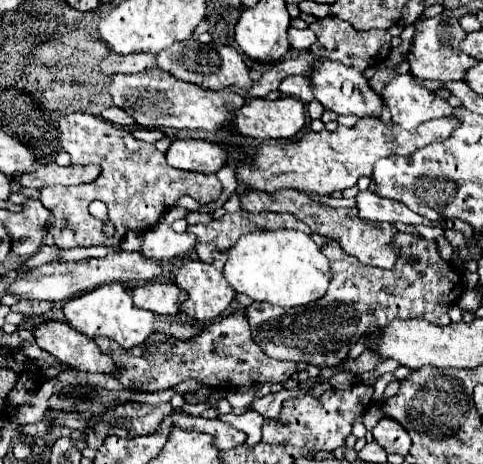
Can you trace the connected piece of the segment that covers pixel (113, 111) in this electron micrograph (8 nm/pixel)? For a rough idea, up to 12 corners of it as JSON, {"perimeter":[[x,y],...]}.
{"perimeter":[[120,108],[104,110],[102,118],[118,124],[132,126],[134,120]]}

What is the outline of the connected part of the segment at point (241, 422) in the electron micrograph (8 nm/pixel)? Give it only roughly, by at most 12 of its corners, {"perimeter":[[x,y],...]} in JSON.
{"perimeter":[[225,414],[218,418],[246,432],[246,446],[262,438],[262,414]]}

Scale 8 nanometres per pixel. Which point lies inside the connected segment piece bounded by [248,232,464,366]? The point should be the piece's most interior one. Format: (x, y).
(360, 299)

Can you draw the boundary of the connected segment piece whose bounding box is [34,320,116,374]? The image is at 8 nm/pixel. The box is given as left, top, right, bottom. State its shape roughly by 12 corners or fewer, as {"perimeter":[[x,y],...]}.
{"perimeter":[[40,322],[42,350],[82,372],[116,372],[94,340],[64,322]]}

